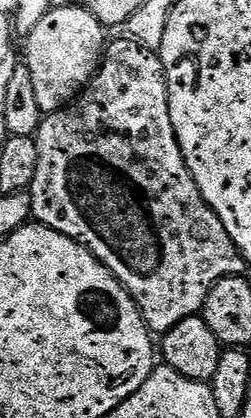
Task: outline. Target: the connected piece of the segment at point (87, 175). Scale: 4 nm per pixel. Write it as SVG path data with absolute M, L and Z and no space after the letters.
M122 36L108 43L103 51L101 64L97 68L97 73L89 81L89 85L61 110L42 117L41 125L38 126L35 135L37 144L37 167L33 183L28 188L30 198L30 208L32 217L40 225L51 228L71 240L75 240L80 246L85 246L101 263L110 270L122 286L129 291L133 302L141 310L141 315L145 318L145 325L153 332L164 332L174 326L176 322L187 316L185 302L189 306L204 303L205 297L209 294L209 289L223 277L226 277L225 258L213 246L208 246L205 242L213 242L218 237L224 235L225 229L215 216L215 212L203 200L191 172L185 166L185 158L181 155L181 149L177 147L176 138L172 137L163 121L169 117L169 87L165 81L165 68L161 64L161 59L152 50L145 49L139 42L134 42L128 36Z

